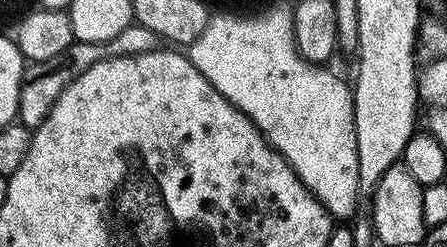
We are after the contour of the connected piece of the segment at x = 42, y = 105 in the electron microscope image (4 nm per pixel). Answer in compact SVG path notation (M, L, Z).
M138 23L128 25L119 35L107 42L76 40L66 54L65 59L60 60L58 63L36 64L24 72L23 86L19 92L18 124L33 131L41 123L45 123L49 111L53 111L53 103L57 103L57 99L61 99L61 91L65 91L67 84L78 73L84 73L95 61L103 61L106 57L121 57L128 53L147 53L150 49L156 48L156 45L157 36L155 33Z

